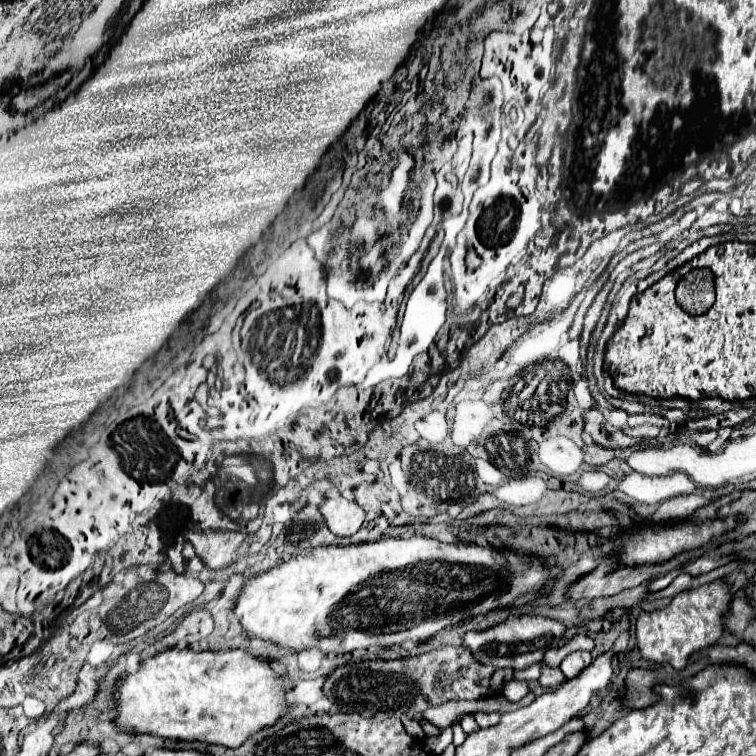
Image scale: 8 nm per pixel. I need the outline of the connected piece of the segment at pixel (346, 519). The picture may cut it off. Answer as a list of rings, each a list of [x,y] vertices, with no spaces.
[[[343,496],[327,498],[319,510],[321,510],[329,530],[341,538],[353,536],[365,520],[365,510],[357,502],[347,500]]]

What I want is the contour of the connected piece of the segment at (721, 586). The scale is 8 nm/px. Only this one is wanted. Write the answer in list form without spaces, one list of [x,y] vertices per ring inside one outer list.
[[[715,580],[711,584],[679,592],[661,610],[647,612],[647,614],[641,612],[635,624],[641,656],[649,662],[667,662],[677,670],[685,668],[685,662],[693,652],[715,644],[723,634],[721,618],[729,608],[731,596],[733,596],[731,586],[723,580]]]

